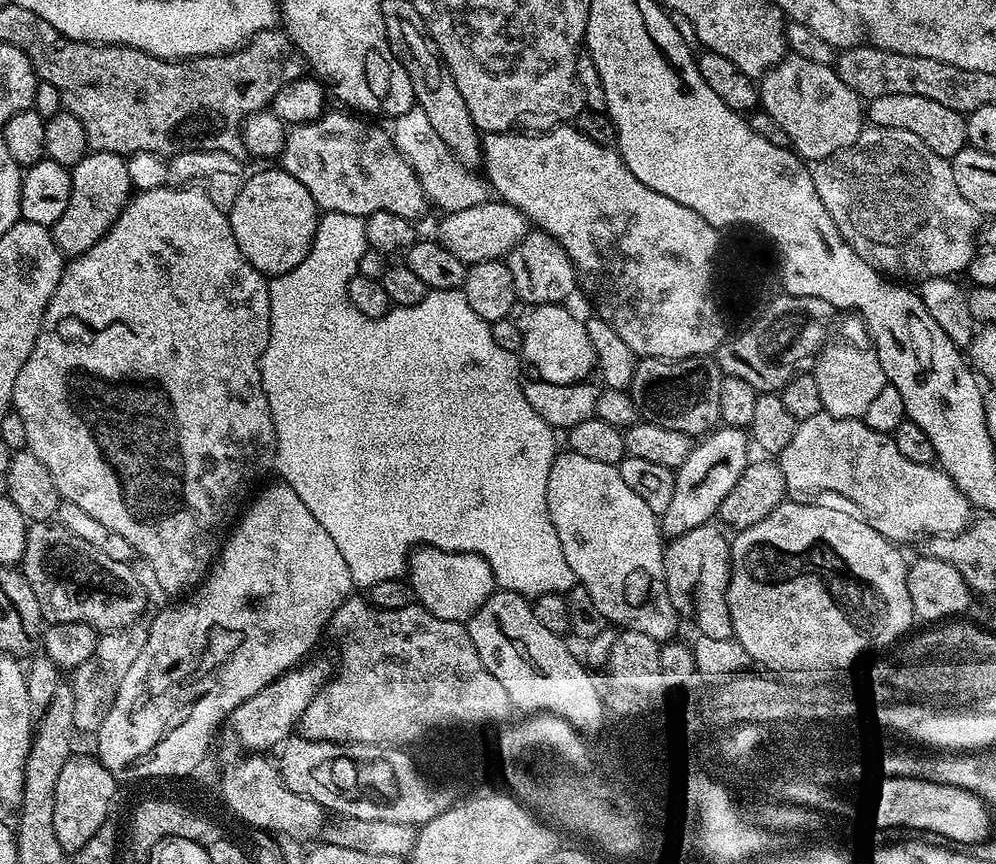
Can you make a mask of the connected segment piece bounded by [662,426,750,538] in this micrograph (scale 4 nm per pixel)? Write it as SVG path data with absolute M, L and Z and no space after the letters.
M727 426L717 427L699 441L686 462L675 469L674 498L670 498L670 506L666 506L662 513L662 532L665 537L686 534L686 530L709 523L719 513L726 494L734 490L734 482L738 482L742 470L746 470L750 462L748 448L750 440L747 433L743 429Z

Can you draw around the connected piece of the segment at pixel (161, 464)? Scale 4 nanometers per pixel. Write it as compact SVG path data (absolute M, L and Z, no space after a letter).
M165 186L155 188L154 190L146 190L145 192L137 191L129 199L120 217L113 222L112 229L94 246L90 246L90 250L86 250L80 256L71 257L65 263L60 285L58 290L54 290L54 294L50 298L44 321L40 327L40 333L34 342L34 350L30 350L30 358L26 358L22 370L18 370L18 378L14 382L14 390L12 391L11 407L19 414L22 422L26 425L27 451L32 452L34 458L38 458L38 462L42 462L42 466L46 466L46 470L50 470L50 478L54 478L54 486L58 486L58 494L61 500L74 502L74 506L80 507L81 510L86 510L86 514L90 514L96 521L102 522L102 526L107 526L109 530L114 530L114 534L122 534L122 538L126 538L126 542L130 542L133 553L148 564L151 579L156 579L157 586L164 592L185 591L184 593L187 593L189 590L195 589L203 581L204 577L208 575L226 537L229 535L230 529L241 515L242 509L253 491L252 483L259 476L266 475L268 468L270 472L270 469L273 467L276 458L276 431L274 430L274 422L270 414L268 399L260 381L260 359L266 350L266 342L269 338L270 294L268 293L268 280L264 273L257 270L254 266L250 266L250 262L246 262L242 250L238 250L238 242L234 238L234 230L228 221L228 212L218 206L214 206L212 199L203 190L193 190L188 186Z

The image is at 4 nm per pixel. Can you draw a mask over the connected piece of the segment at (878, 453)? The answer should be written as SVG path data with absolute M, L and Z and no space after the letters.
M821 410L818 414L814 414L814 418L806 418L799 421L796 425L796 433L794 438L790 438L790 446L786 446L786 450L782 450L778 457L778 463L782 474L786 478L786 490L788 491L787 499L794 504L817 504L818 506L826 506L830 510L842 510L842 514L850 514L851 516L859 516L862 522L869 524L874 530L882 533L887 540L891 540L897 546L904 546L907 540L916 540L927 538L934 535L952 536L956 532L967 528L974 516L974 509L968 503L968 499L958 490L958 486L947 474L939 467L931 464L919 464L918 462L910 462L910 458L906 458L898 451L898 446L893 442L891 435L878 430L870 430L870 426L864 424L863 419L843 420L837 416L831 416L830 413Z

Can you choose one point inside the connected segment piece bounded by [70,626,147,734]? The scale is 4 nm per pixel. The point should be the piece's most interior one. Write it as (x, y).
(94, 684)

